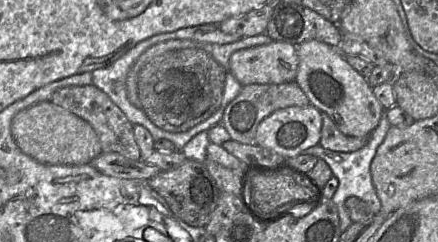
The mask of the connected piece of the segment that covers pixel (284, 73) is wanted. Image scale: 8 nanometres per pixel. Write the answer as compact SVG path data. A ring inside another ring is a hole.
M286 42L240 49L230 58L230 71L243 87L295 82L298 66L296 46Z

